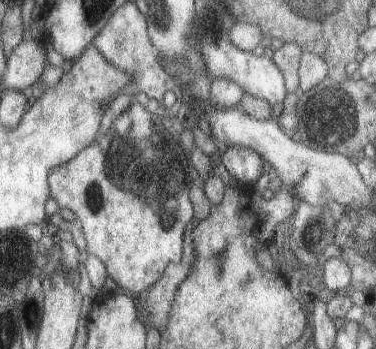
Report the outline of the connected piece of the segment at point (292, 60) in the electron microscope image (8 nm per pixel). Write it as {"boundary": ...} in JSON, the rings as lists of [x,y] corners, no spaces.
{"boundary":[[[286,43],[278,51],[272,53],[272,63],[282,71],[284,83],[286,83],[286,93],[300,93],[300,59],[302,59],[302,49],[300,45]]]}

